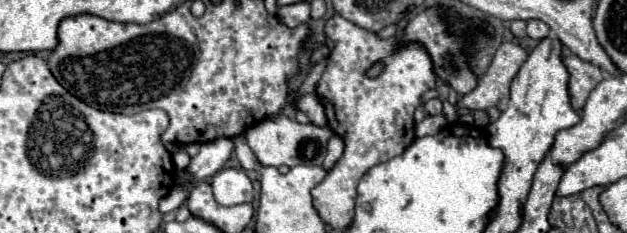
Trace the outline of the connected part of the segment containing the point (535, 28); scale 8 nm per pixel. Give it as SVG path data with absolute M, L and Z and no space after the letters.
M536 19L528 21L528 37L540 41L540 39L544 39L544 37L548 37L548 35L550 35L550 29L548 29L546 23L536 21Z

